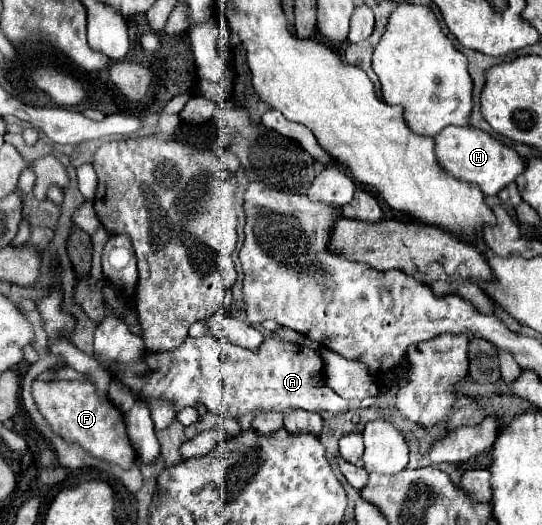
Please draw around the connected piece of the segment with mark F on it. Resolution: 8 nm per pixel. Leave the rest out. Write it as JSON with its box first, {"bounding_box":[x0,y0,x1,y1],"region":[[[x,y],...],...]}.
{"bounding_box":[32,373,138,469],"region":[[[42,373],[32,383],[32,397],[38,413],[46,419],[50,429],[56,435],[60,435],[64,441],[76,443],[92,457],[114,463],[122,469],[130,469],[136,463],[138,455],[126,435],[122,413],[112,405],[112,401],[100,395],[92,383],[82,383],[82,381],[48,383],[44,381],[44,373]]]}

